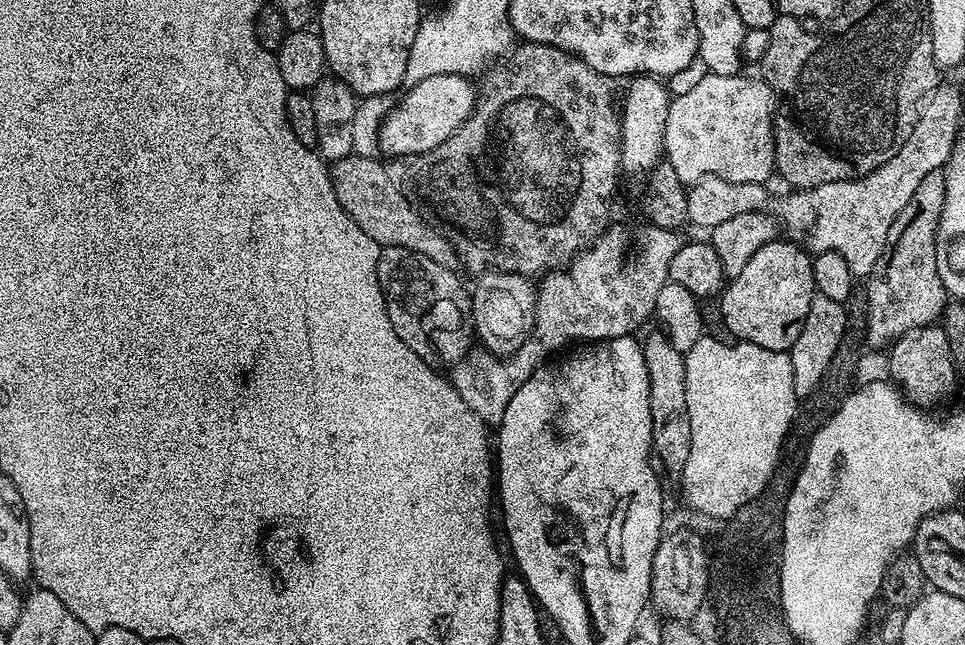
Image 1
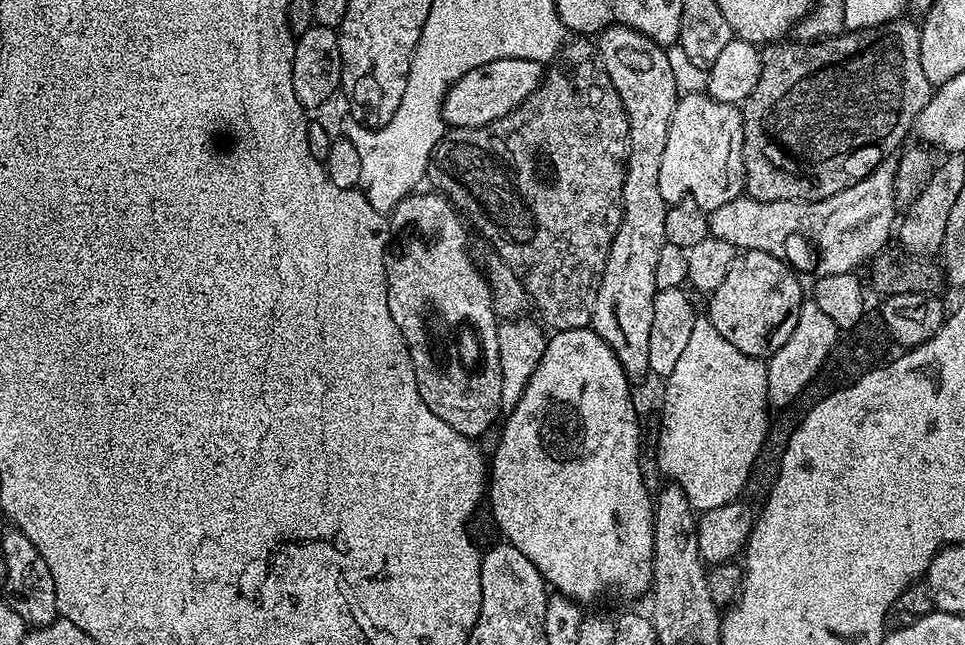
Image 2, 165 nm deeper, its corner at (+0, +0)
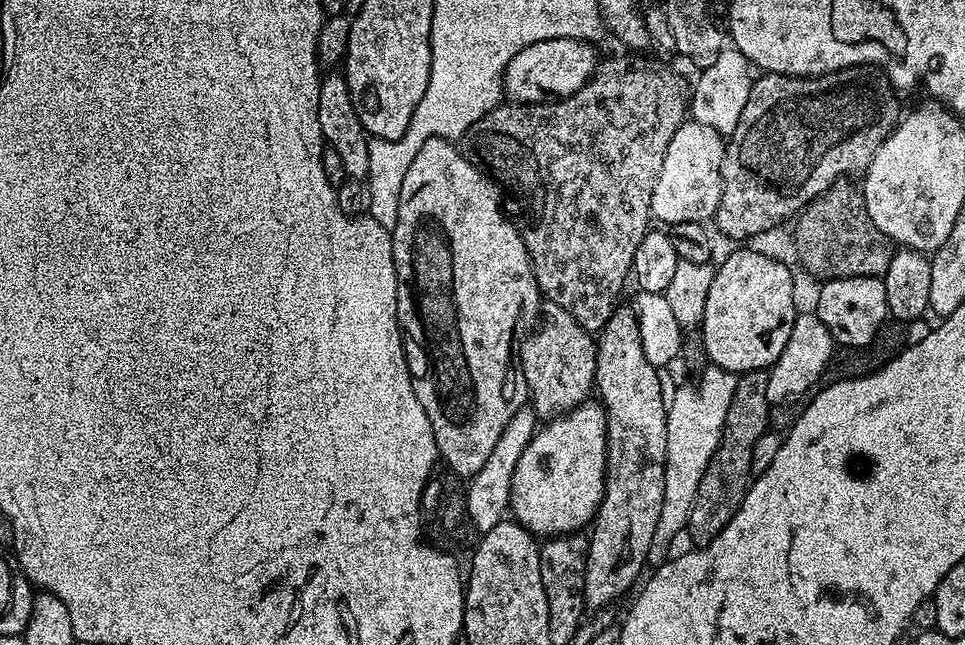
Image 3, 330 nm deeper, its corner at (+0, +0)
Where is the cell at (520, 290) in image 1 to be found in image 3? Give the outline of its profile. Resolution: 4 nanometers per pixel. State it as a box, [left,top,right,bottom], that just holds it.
[467,406,538,534]

